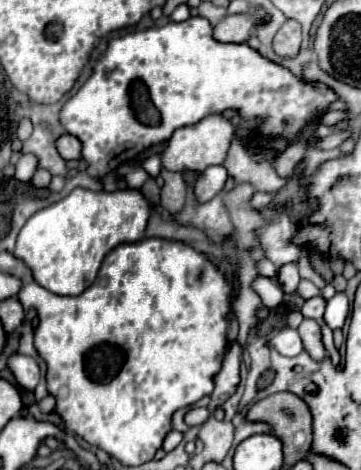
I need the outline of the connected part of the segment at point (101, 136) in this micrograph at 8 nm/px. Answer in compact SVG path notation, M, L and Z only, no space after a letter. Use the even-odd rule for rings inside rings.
M196 16L184 22L168 22L166 26L154 30L148 28L146 32L134 32L110 40L106 54L102 54L96 62L94 74L84 82L78 94L62 106L60 122L68 134L82 142L82 158L88 162L88 174L100 178L110 170L116 170L122 162L136 158L150 144L166 142L176 128L196 124L204 116L224 110L234 110L246 122L258 120L260 124L254 132L260 138L284 138L286 142L292 142L296 140L296 134L300 134L308 124L318 124L322 116L330 112L330 104L336 98L336 92L324 82L304 82L286 66L268 60L248 44L222 44L214 40L210 22L202 16ZM134 80L142 80L148 86L150 100L156 110L160 110L158 126L144 126L136 118L130 98L130 84Z

